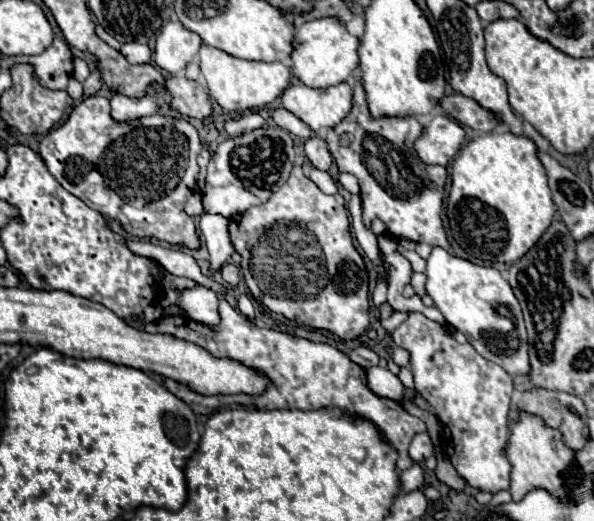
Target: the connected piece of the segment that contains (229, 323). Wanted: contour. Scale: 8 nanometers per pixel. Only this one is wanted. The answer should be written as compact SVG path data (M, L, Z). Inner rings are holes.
M224 298L220 302L220 324L218 326L204 326L194 320L188 320L186 316L162 316L156 322L150 322L144 326L146 332L162 332L162 334L172 334L176 338L194 342L202 348L206 348L212 356L226 356L238 362L244 362L246 366L262 370L272 386L262 394L262 396L202 396L186 388L184 384L178 384L174 380L164 380L164 386L176 394L180 400L184 400L196 414L210 414L216 408L222 406L234 406L234 404L244 404L244 406L256 406L264 410L274 410L274 408L298 408L298 410L320 410L320 408L338 408L342 414L350 418L364 418L370 420L382 434L382 440L390 444L398 452L398 470L410 468L414 462L408 456L408 444L414 438L414 434L424 432L426 426L422 420L408 416L406 410L402 408L400 402L380 398L376 396L368 384L366 384L366 374L364 368L354 364L346 354L342 354L338 348L330 344L316 344L304 338L294 338L290 334L278 332L278 330L266 330L254 326L246 316L242 316L238 310L234 310Z

